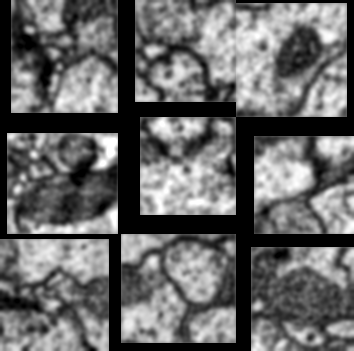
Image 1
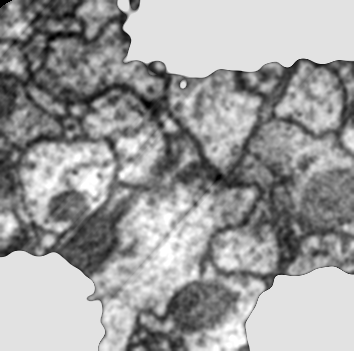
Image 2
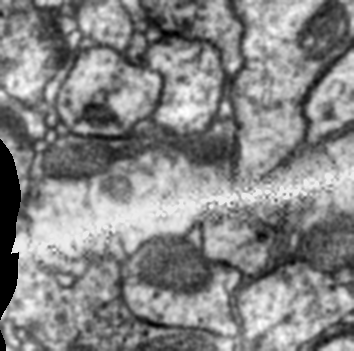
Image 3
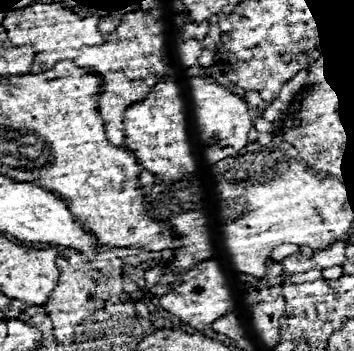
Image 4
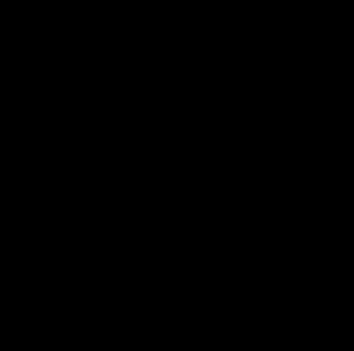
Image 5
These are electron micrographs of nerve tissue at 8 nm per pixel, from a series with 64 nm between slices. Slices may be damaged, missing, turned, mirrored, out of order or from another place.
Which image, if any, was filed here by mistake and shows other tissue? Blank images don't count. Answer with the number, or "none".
none

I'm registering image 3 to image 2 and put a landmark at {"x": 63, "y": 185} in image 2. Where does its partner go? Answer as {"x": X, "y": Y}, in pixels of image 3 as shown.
{"x": 104, "y": 93}

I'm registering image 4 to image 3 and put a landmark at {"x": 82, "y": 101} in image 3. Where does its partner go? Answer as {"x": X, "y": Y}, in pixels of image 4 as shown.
{"x": 224, "y": 117}

